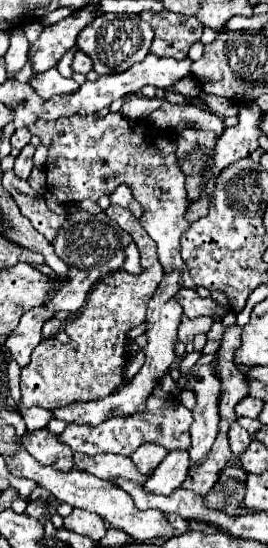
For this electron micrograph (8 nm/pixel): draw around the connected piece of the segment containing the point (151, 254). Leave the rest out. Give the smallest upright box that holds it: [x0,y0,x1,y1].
[19,205,163,409]

